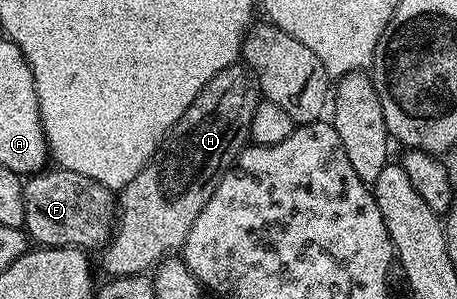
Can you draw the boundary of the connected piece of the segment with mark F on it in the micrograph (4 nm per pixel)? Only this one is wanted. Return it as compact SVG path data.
M44 168L38 174L32 174L23 183L23 199L25 200L25 220L22 229L32 243L44 246L74 246L91 252L91 249L102 248L111 238L115 225L117 209L116 195L108 186L103 186L89 176L81 176L76 170L62 168Z

